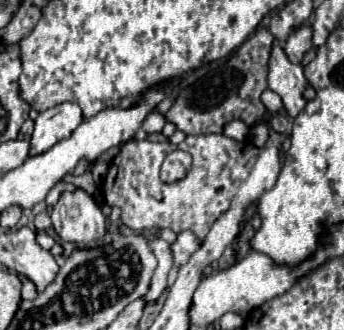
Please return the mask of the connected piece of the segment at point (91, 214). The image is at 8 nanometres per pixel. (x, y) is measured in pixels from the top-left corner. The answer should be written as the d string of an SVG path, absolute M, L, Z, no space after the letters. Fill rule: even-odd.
M78 188L76 192L64 192L60 196L58 204L52 210L52 228L56 230L56 234L62 242L84 244L78 248L96 248L98 240L106 234L106 218L102 214L102 210L96 206L94 198Z

